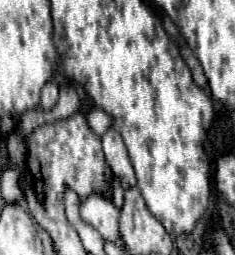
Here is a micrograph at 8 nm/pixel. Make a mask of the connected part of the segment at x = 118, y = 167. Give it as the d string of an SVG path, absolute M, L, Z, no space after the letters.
M109 128L103 136L103 152L105 152L105 160L107 164L111 166L113 174L119 178L123 190L127 188L133 188L137 184L137 178L135 178L135 170L131 166L131 160L129 160L129 154L127 154L127 146L121 138L121 134L115 130L115 128Z

